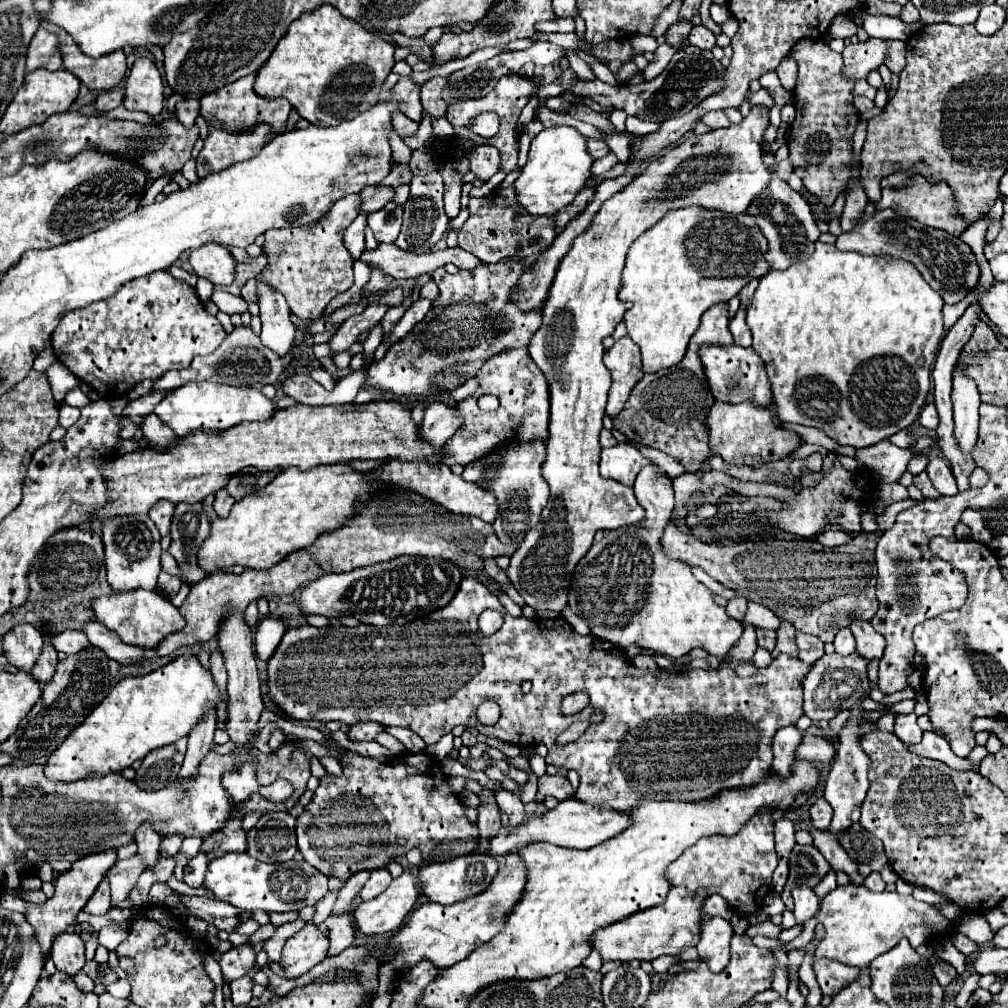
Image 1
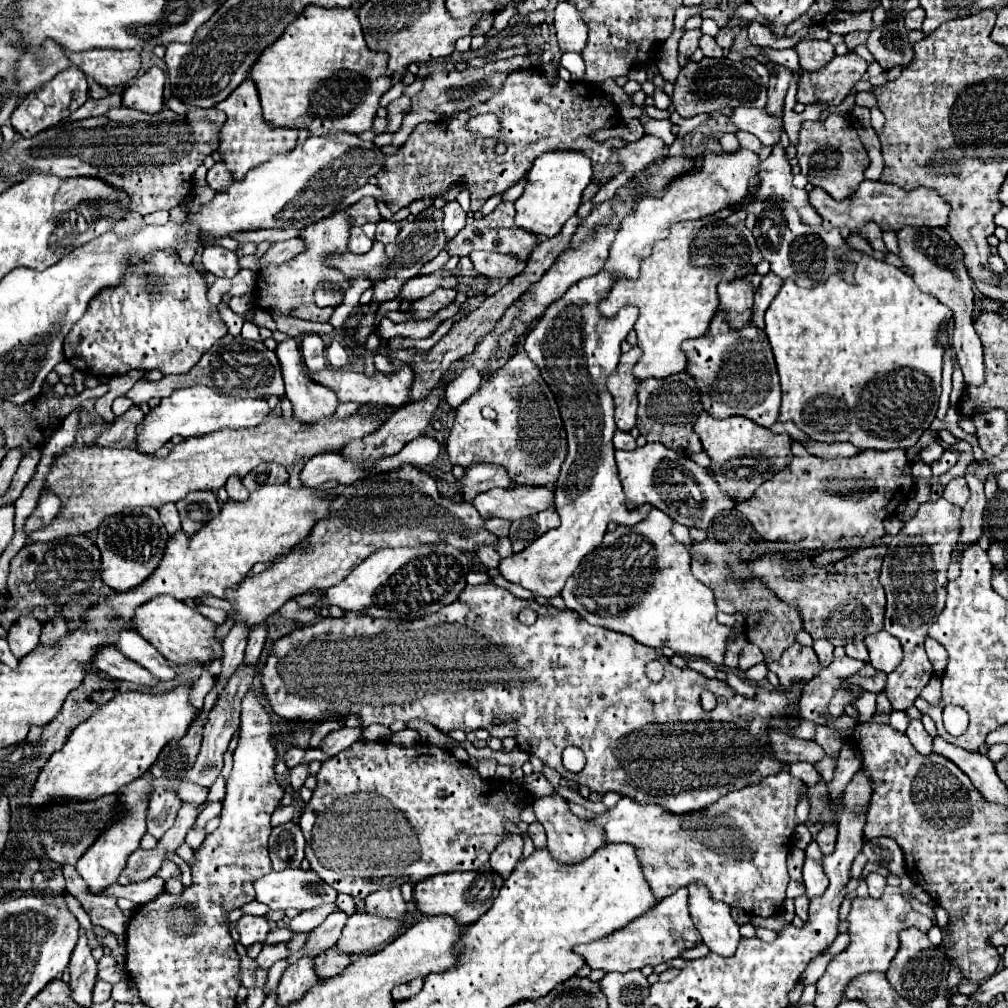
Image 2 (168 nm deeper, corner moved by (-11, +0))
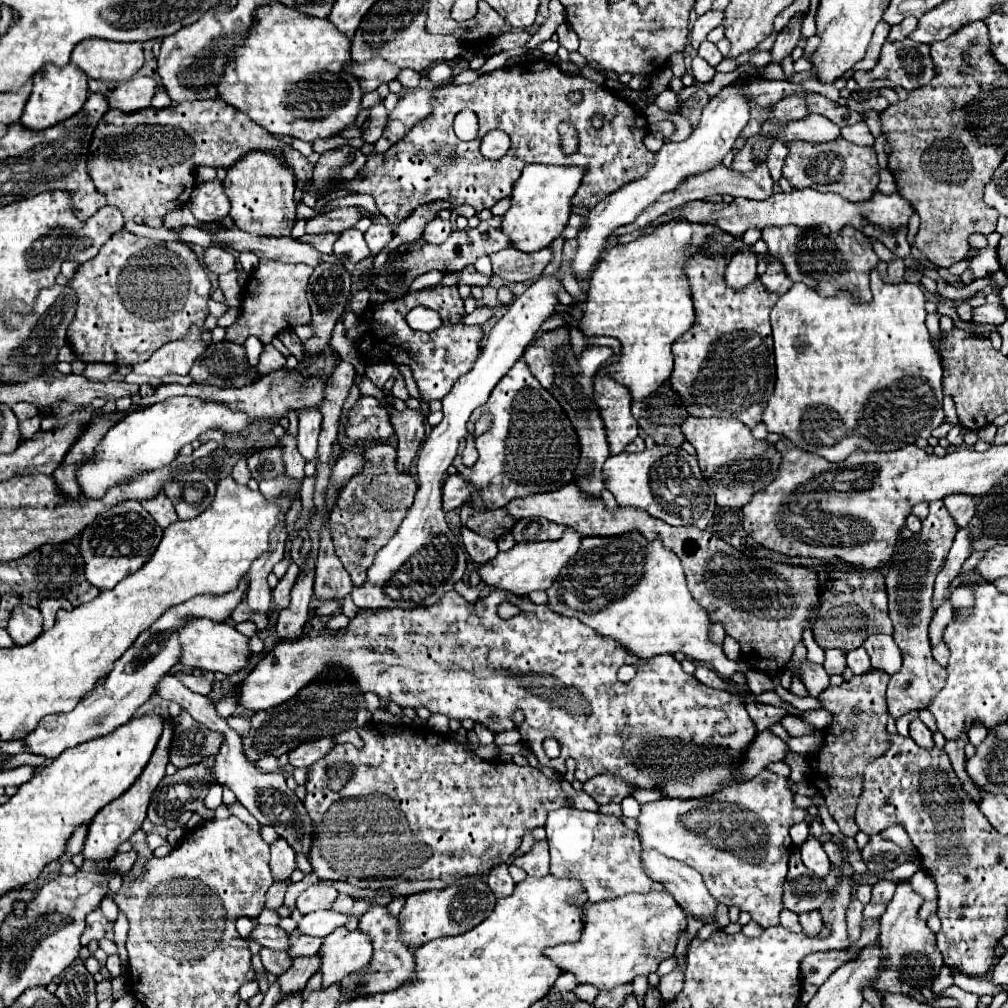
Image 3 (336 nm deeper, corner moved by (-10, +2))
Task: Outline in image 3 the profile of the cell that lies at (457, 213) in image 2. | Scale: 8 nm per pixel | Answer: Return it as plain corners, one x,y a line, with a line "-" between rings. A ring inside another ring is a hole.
435,218
425,226
425,240
431,242
431,244
441,244
449,238
451,234
451,220
442,220
441,218

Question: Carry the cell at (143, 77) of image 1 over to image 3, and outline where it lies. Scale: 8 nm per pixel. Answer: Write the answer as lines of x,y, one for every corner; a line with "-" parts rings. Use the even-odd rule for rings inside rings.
135,76
127,82
117,84
111,96
107,96
111,108
119,108
121,112
135,112
141,108
149,108
155,96
157,84
151,76

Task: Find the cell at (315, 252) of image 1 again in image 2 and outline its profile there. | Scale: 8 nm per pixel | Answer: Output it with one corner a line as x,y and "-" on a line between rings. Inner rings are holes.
338,212
330,218
324,218
316,224
312,224
312,226
304,228
300,238
304,238
304,242
308,246
306,252
298,254
290,262
284,262
284,264
278,264
278,266
262,266
258,270
258,280
256,280
256,288
254,288
254,300
252,300
254,310
264,310
272,318
294,316
294,318
312,320
312,322
328,322
330,320
334,310
332,308
316,308
314,288
326,276
330,280
334,280
334,284
338,284
342,288
342,292
346,292
346,288
348,288
346,276
342,272
336,272
334,268
326,266
326,256
348,252
350,226
344,220
344,216
346,216
346,212

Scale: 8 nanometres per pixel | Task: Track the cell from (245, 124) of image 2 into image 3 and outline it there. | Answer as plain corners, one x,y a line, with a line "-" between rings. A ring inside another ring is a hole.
251,150
235,166
227,168
225,194
231,200
231,218
237,228
257,236
289,236
295,220
295,174
279,154

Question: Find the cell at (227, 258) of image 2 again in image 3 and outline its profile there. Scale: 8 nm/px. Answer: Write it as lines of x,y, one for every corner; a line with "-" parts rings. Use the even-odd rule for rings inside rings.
211,246
205,250
205,264
215,274
227,274
227,272
235,270
235,256
231,252
227,252
225,248

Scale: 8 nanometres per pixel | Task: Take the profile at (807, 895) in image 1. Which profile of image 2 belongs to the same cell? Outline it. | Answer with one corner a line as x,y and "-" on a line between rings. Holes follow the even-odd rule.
806,856
806,862
804,862
804,884
806,884
808,898
820,896
828,888
828,876
822,868
822,862
810,856

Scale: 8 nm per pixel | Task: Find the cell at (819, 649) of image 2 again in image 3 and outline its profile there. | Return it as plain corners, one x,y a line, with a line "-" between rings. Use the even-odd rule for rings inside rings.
835,648
825,650
823,668
825,668
827,674
843,674
843,670
845,670
845,652
835,650

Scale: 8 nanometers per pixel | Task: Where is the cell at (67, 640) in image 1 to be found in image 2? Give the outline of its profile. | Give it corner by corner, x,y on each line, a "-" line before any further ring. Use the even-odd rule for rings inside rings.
106,646
100,648
94,656
94,666
104,670
108,676
112,676
114,680
128,680
134,684
142,684
142,686
156,686
160,680
156,676
152,676
144,666
132,662
130,658
126,658
118,648
114,646

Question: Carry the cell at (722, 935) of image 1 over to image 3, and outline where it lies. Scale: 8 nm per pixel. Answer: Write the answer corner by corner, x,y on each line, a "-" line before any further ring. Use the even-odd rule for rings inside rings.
647,850
641,854
643,858
643,868
645,872
655,880
655,882
661,882
665,886
665,890
677,900
677,904
687,912
691,914
693,918
697,920
703,920
703,924
715,924
717,930
723,930
719,924
717,924
717,908
719,908
719,902
715,898
711,898
705,882
703,882
703,876
689,868
687,864
683,862
677,862
677,860
671,860
671,858
665,858
663,854
655,852
655,850

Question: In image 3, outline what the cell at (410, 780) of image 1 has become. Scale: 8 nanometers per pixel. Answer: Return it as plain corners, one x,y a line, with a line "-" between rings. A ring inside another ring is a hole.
367,726
361,728
359,732
363,732
361,740
363,740
363,748
355,748
353,744
337,744
335,750
331,750
331,754
327,754
327,758
321,758
319,762
315,762
315,766
307,768
307,798
303,800
307,814
311,818
313,824
313,838
311,838
311,852
309,852
309,860
311,860
311,868
313,874
319,880
333,880
333,882
347,882
359,888
391,888
401,880
447,880
447,882
457,882
465,876
475,876
475,874
487,874
495,864
505,862
521,844
521,838
525,834
525,830
533,830
535,826
543,826
545,818
551,810
557,810
561,806
567,806
567,798
559,786
557,780
549,780
545,778
537,768
531,766
517,766
513,762
505,764
501,760
491,760
491,762
483,762
479,756
471,756
467,754
467,750
461,744
451,742
447,736
435,734
435,732
427,732
427,738
421,734
419,728
413,726
-
337,762
349,762
353,766
351,770
351,778
347,780
347,786
343,786
343,790
331,790
327,786
327,768
335,766

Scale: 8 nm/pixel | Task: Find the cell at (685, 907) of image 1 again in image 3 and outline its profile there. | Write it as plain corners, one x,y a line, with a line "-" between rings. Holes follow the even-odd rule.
651,892
651,894
625,894
615,900
589,904
585,910
585,928
581,940
575,944
559,944
555,948
547,948
545,956
549,956
561,970
573,972
579,984
593,984
599,990
613,990
615,986
633,982
635,976
649,976
657,970
659,962
673,956
679,934
687,928
687,916
681,906
671,898
671,894

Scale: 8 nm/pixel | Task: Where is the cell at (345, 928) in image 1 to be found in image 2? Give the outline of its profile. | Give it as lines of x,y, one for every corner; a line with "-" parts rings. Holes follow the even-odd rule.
330,948
328,952
324,952
324,956
316,958
314,972
318,980
330,980
338,976
344,968
348,968
348,964
350,964
350,956
340,956
336,948

